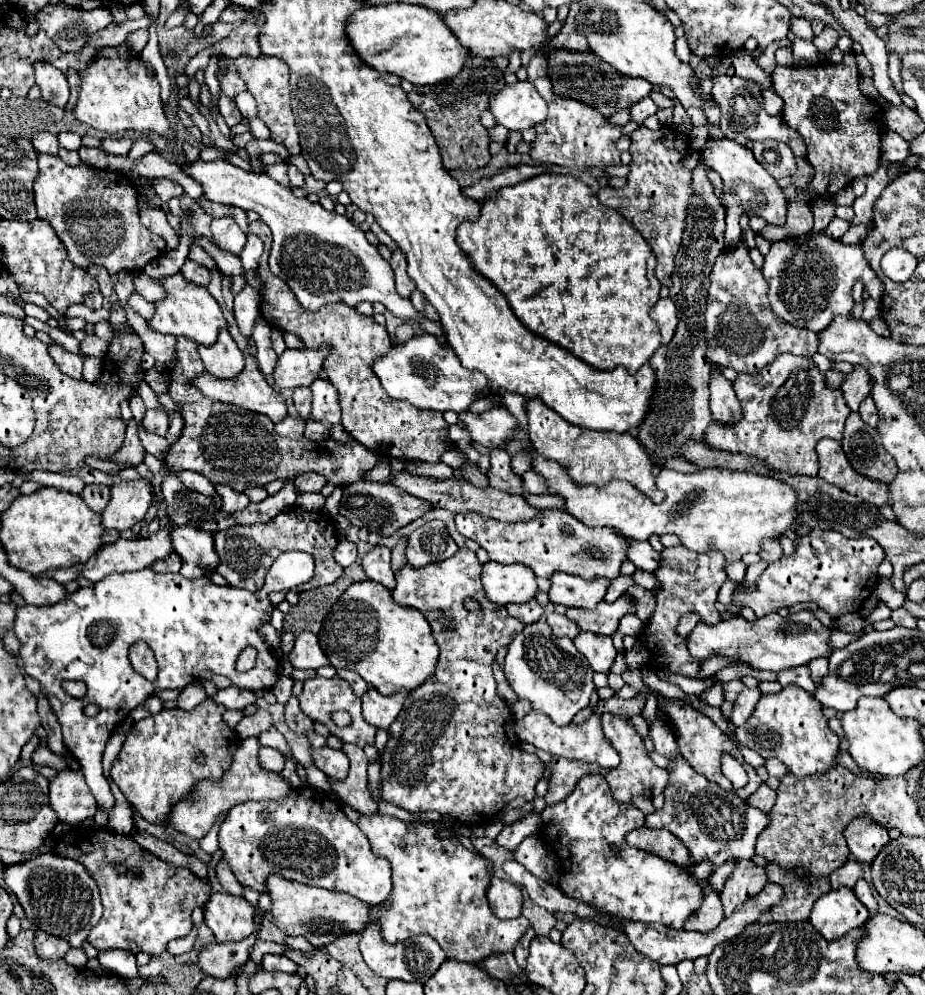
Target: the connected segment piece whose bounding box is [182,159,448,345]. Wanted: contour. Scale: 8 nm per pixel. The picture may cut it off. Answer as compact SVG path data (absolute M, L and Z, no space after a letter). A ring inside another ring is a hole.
M226 159L216 161L194 161L184 163L182 169L194 177L204 187L204 195L222 205L236 205L240 209L256 211L262 221L272 229L274 243L270 251L270 271L280 277L296 295L304 311L314 313L328 303L346 303L356 307L362 301L382 303L396 317L416 319L426 333L432 333L446 343L442 325L430 323L426 317L414 311L410 299L404 299L396 293L394 273L390 263L370 245L364 237L364 231L356 229L344 215L336 211L326 211L320 203L310 203L308 199L294 197L290 187L284 187L272 181L266 173L248 173L240 167L234 167Z

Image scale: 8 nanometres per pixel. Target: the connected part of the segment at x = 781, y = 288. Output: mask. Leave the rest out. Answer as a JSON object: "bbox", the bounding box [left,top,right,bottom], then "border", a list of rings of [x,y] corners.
{"bbox":[762,233,884,333],"border":[[[810,233],[810,237],[810,241],[802,241],[800,245],[788,241],[772,243],[770,253],[764,257],[762,275],[770,285],[768,301],[772,311],[790,325],[820,333],[836,315],[850,315],[854,307],[852,287],[856,281],[864,283],[872,299],[882,299],[884,289],[882,281],[870,269],[860,245],[842,245],[824,233]]]}

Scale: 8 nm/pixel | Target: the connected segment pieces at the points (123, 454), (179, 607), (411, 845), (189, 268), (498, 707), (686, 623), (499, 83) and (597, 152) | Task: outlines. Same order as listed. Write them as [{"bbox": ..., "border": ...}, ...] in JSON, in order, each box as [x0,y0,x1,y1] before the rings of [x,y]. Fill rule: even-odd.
[{"bbox":[114,419,144,465],"border":[[[136,419],[128,421],[128,429],[126,429],[126,443],[120,449],[120,453],[116,453],[114,461],[120,461],[124,465],[136,465],[140,461],[144,461],[144,447],[140,447],[140,437],[138,437],[138,429],[136,429]]]},{"bbox":[14,569,280,815],"border":[[[144,569],[136,573],[114,573],[112,577],[104,577],[104,581],[94,583],[94,587],[78,589],[76,593],[68,595],[68,599],[62,599],[56,605],[48,605],[48,607],[22,605],[18,609],[14,631],[20,641],[20,657],[24,661],[24,669],[28,675],[40,681],[42,693],[46,693],[52,711],[56,713],[58,723],[62,725],[64,743],[80,761],[86,783],[94,799],[98,801],[100,809],[104,809],[110,815],[114,807],[114,795],[110,791],[106,777],[102,775],[102,753],[106,741],[114,733],[116,725],[120,725],[122,719],[126,719],[126,715],[136,705],[144,703],[156,689],[184,689],[186,685],[196,681],[204,669],[208,669],[210,673],[226,675],[232,679],[236,687],[250,689],[254,693],[274,687],[280,673],[280,665],[274,653],[268,649],[268,645],[264,645],[262,637],[258,635],[262,617],[270,609],[272,603],[268,601],[266,591],[252,593],[252,591],[236,589],[232,585],[214,585],[206,577],[186,579],[180,573],[156,573],[152,569]],[[136,641],[144,641],[156,655],[158,661],[156,683],[150,683],[142,675],[138,675],[128,659],[128,651]],[[248,645],[254,645],[258,649],[256,667],[248,673],[236,673],[234,669],[236,657]],[[64,679],[84,681],[88,693],[82,699],[68,695],[60,685]],[[90,703],[100,707],[100,713],[96,717],[84,715],[84,707]]]},{"bbox":[358,815,530,963],"border":[[[372,815],[372,817],[360,817],[358,827],[366,833],[370,839],[372,851],[386,857],[392,865],[392,883],[394,889],[390,893],[390,907],[384,915],[380,915],[380,905],[372,909],[370,921],[380,919],[382,937],[388,943],[400,943],[414,935],[430,935],[434,937],[440,947],[446,951],[448,959],[464,961],[464,963],[476,963],[482,961],[490,953],[512,953],[518,941],[526,935],[530,921],[526,917],[518,917],[512,921],[500,921],[494,917],[494,913],[488,907],[486,901],[486,889],[490,883],[490,875],[486,869],[486,863],[480,855],[468,851],[458,837],[438,839],[436,829],[430,825],[420,825],[418,829],[408,829],[404,821],[384,815]]]},{"bbox":[180,259,210,287],"border":[[[186,259],[186,263],[184,263],[184,267],[182,267],[180,273],[182,273],[188,281],[192,281],[192,283],[196,283],[196,285],[206,287],[206,285],[210,283],[210,269],[204,267],[204,265],[200,265],[200,263],[196,263],[196,261],[192,261],[192,259]]]},{"bbox":[380,547,542,825],"border":[[[468,547],[458,549],[454,557],[440,563],[424,567],[412,567],[406,563],[400,571],[396,571],[396,589],[392,591],[392,597],[404,607],[418,609],[428,619],[432,635],[440,647],[440,659],[434,675],[408,693],[404,709],[390,727],[390,739],[382,753],[380,771],[382,797],[388,803],[406,811],[436,811],[440,815],[452,815],[464,825],[488,825],[488,821],[496,819],[514,797],[532,801],[536,797],[534,785],[542,775],[542,761],[520,749],[512,709],[498,695],[496,679],[492,675],[492,661],[498,647],[510,643],[524,625],[510,617],[504,605],[488,601],[480,577],[482,563]],[[468,595],[484,603],[482,615],[474,615],[464,609],[464,599]]]},{"bbox":[676,613,699,637],"border":[[[687,613],[680,620],[676,632],[679,635],[685,637],[689,635],[689,633],[694,629],[694,627],[697,625],[698,622],[699,622],[699,616],[696,613]]]},{"bbox":[408,55,504,173],"border":[[[470,55],[466,59],[464,69],[456,77],[446,79],[438,85],[414,87],[408,93],[412,107],[426,117],[426,125],[434,133],[436,145],[440,149],[442,165],[448,171],[468,173],[488,165],[490,135],[488,129],[484,129],[480,123],[480,113],[490,107],[490,99],[498,95],[502,89],[504,89],[504,73],[494,65],[494,61]]]},{"bbox":[528,53,620,167],"border":[[[534,53],[528,65],[528,81],[538,89],[538,93],[546,99],[548,103],[548,117],[544,123],[536,127],[536,139],[532,143],[530,157],[540,163],[554,163],[562,167],[606,167],[606,165],[618,165],[620,163],[620,151],[616,149],[616,141],[620,139],[620,127],[610,127],[606,117],[600,117],[592,107],[580,105],[580,101],[568,101],[562,97],[556,97],[552,93],[552,85],[546,73],[546,55],[544,53]]]}]

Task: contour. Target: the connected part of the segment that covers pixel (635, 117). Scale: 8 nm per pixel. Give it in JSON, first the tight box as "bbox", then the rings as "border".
{"bbox":[630,97,658,125],"border":[[[644,97],[644,101],[638,101],[636,105],[632,105],[632,109],[630,109],[630,121],[634,121],[634,123],[640,125],[646,117],[654,115],[656,109],[658,109],[656,103],[650,97]]]}

